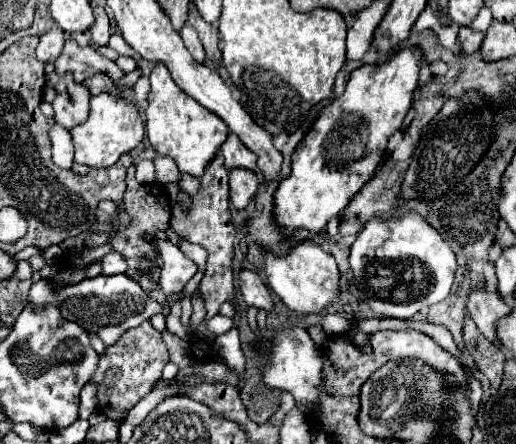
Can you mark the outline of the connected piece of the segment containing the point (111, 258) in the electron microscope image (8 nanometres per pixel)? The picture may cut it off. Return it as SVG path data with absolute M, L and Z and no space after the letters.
M110 251L108 255L104 255L100 259L100 263L102 263L102 273L104 275L114 275L114 273L124 273L126 271L126 261L116 251Z

